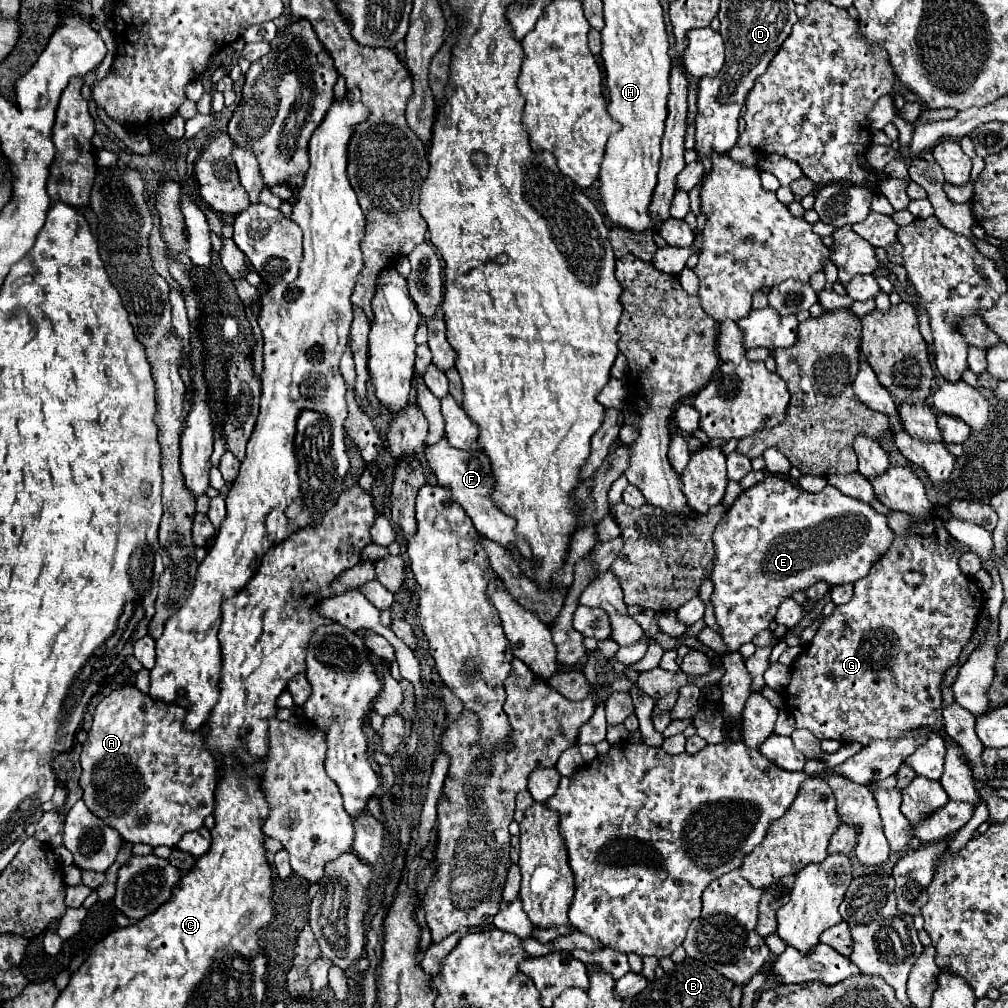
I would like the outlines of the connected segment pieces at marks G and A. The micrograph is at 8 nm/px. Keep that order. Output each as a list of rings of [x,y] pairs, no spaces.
[[[892,512],[888,516],[888,526],[894,532],[894,542],[890,544],[890,548],[872,564],[868,576],[864,576],[862,580],[858,580],[854,584],[854,596],[848,604],[844,606],[836,606],[834,614],[828,616],[814,640],[810,644],[806,644],[806,648],[802,650],[802,654],[794,660],[792,664],[792,680],[786,688],[786,708],[788,712],[794,716],[796,720],[796,728],[804,728],[810,730],[818,740],[824,738],[832,738],[838,740],[840,744],[848,744],[848,742],[860,742],[862,746],[866,746],[870,740],[888,740],[888,738],[900,738],[904,736],[908,730],[918,728],[918,726],[930,726],[936,732],[940,732],[940,736],[950,742],[950,736],[946,736],[944,732],[944,722],[942,722],[942,692],[940,692],[940,682],[944,672],[954,666],[958,662],[958,656],[962,652],[962,646],[972,638],[972,632],[978,624],[978,616],[984,604],[984,592],[978,588],[978,584],[962,574],[960,566],[958,566],[958,558],[962,556],[960,550],[954,550],[954,538],[946,532],[942,518],[938,516],[930,516],[922,522],[916,522],[914,518],[910,518],[906,512]]]
[[[124,686],[106,696],[94,710],[88,740],[82,744],[80,786],[86,806],[98,814],[110,828],[118,830],[126,842],[144,842],[150,846],[174,848],[178,840],[204,824],[204,818],[214,810],[216,762],[202,746],[200,732],[186,732],[182,720],[186,710],[180,706],[164,706],[144,696],[134,686]]]

